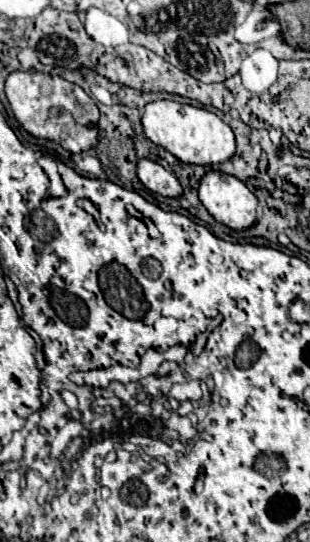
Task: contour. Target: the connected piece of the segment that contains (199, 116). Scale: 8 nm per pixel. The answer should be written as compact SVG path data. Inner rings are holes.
M151 101L143 109L141 125L147 139L151 139L155 145L165 147L183 163L215 165L227 161L235 153L235 137L231 127L223 123L215 113L201 107L177 101Z

